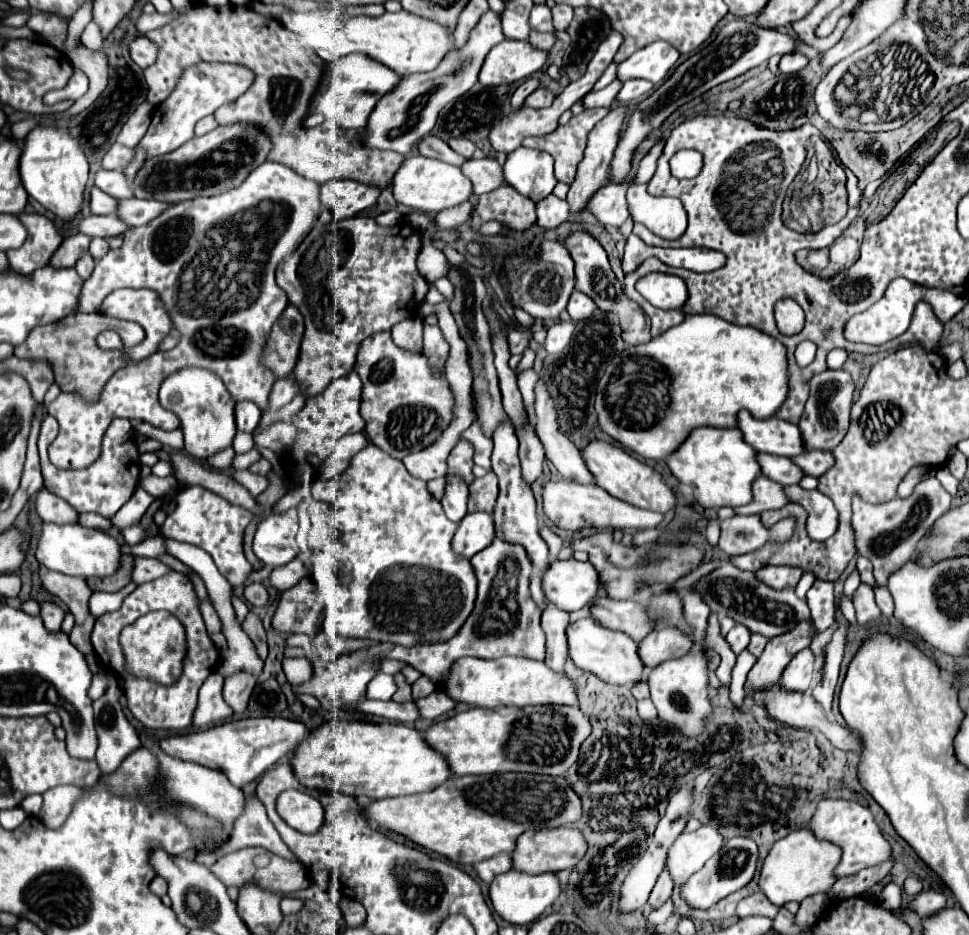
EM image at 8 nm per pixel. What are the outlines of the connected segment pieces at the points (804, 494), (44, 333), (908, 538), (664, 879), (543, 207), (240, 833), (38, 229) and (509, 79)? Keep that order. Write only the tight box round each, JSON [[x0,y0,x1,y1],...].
[[785,485,839,541],[15,313,145,403],[853,477,953,585],[649,871,673,909],[537,193,569,229],[195,795,295,865],[7,213,63,275],[479,39,549,85]]

